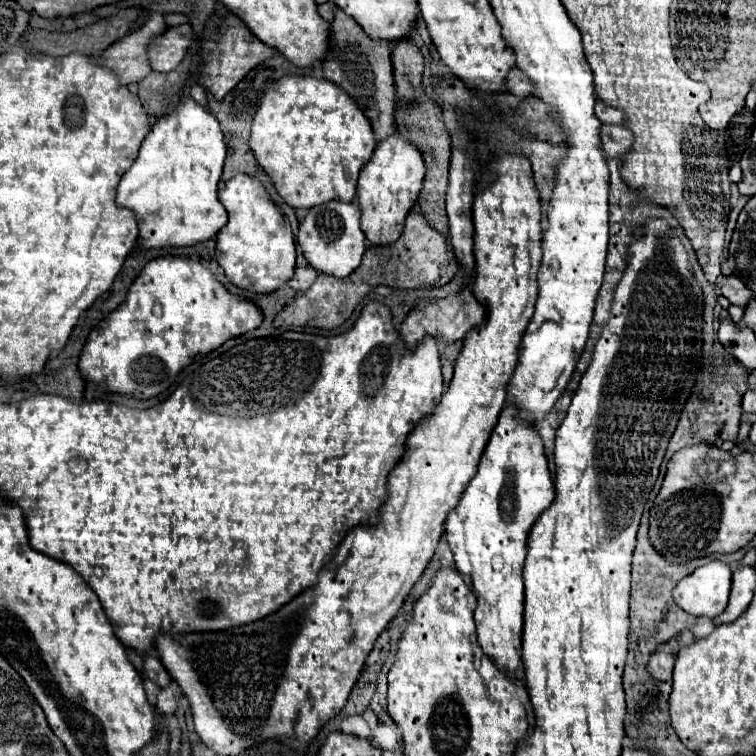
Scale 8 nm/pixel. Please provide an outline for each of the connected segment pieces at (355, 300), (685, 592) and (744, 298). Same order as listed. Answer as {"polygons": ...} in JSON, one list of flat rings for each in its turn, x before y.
{"polygons":[[[411,212,405,222,405,230,401,238,391,246,371,246,367,248,361,266,347,278,335,278,327,274,319,274,315,284,297,296,289,306,285,306,277,318,275,326,311,326,311,328,337,328,341,326,357,308,357,304,371,294,379,284,389,286,399,292,419,290,419,288,441,288,457,274,455,254,437,230,433,230,421,212]],[[711,560,675,586,673,600,691,616,715,618,725,610,729,590,731,568,719,560]],[[727,276,721,292,731,304,737,306,747,306,747,302,751,300,751,290,745,288,745,284,737,276]]]}

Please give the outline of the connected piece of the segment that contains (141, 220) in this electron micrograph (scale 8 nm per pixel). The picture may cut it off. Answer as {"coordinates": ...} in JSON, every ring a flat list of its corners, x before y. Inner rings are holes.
{"coordinates":[[183,98,169,116,151,128,137,160,117,188,117,204,137,216,137,250,195,246,213,238,227,224,227,210,217,198,225,154,217,118,191,98]]}

